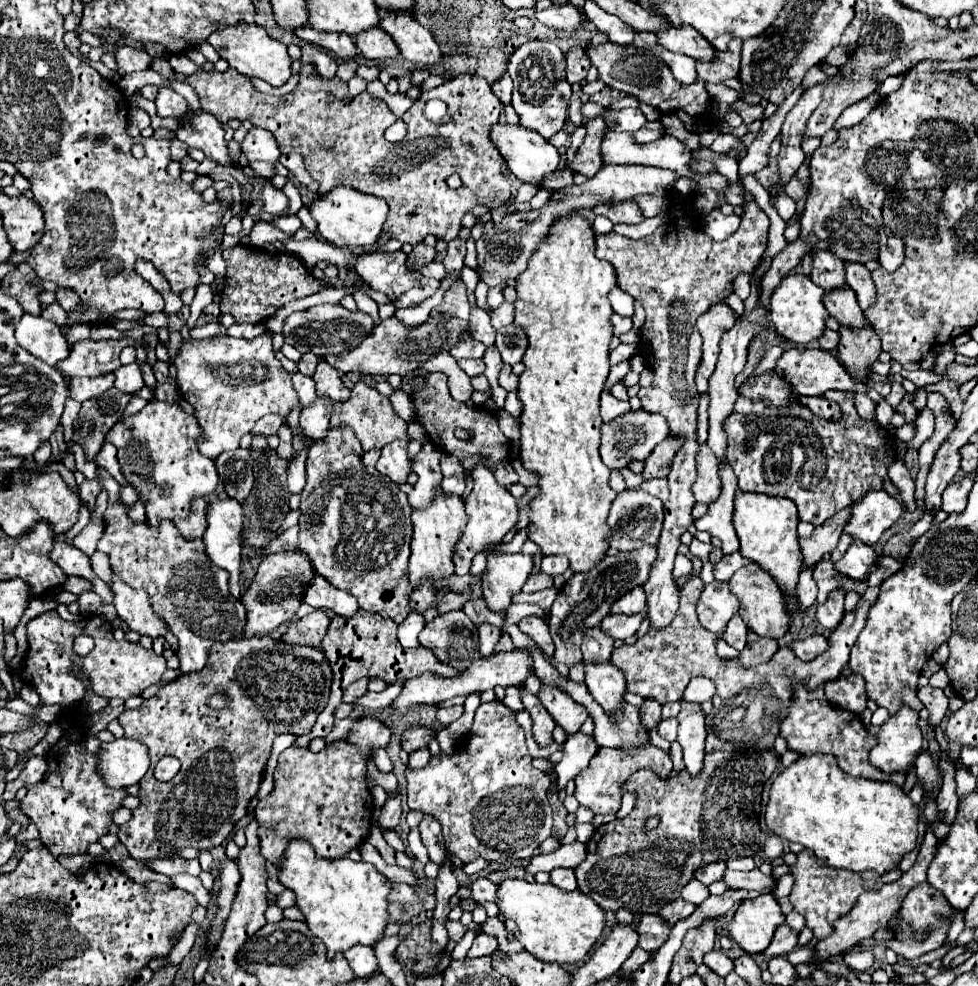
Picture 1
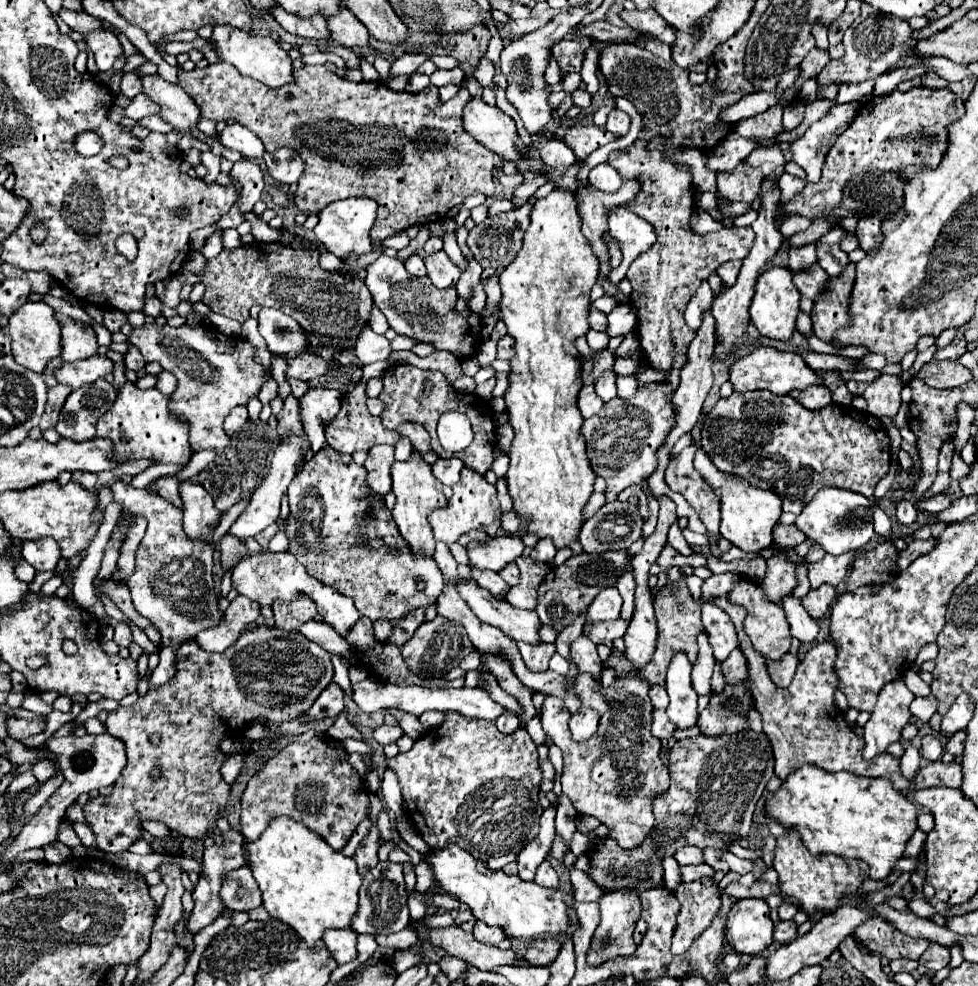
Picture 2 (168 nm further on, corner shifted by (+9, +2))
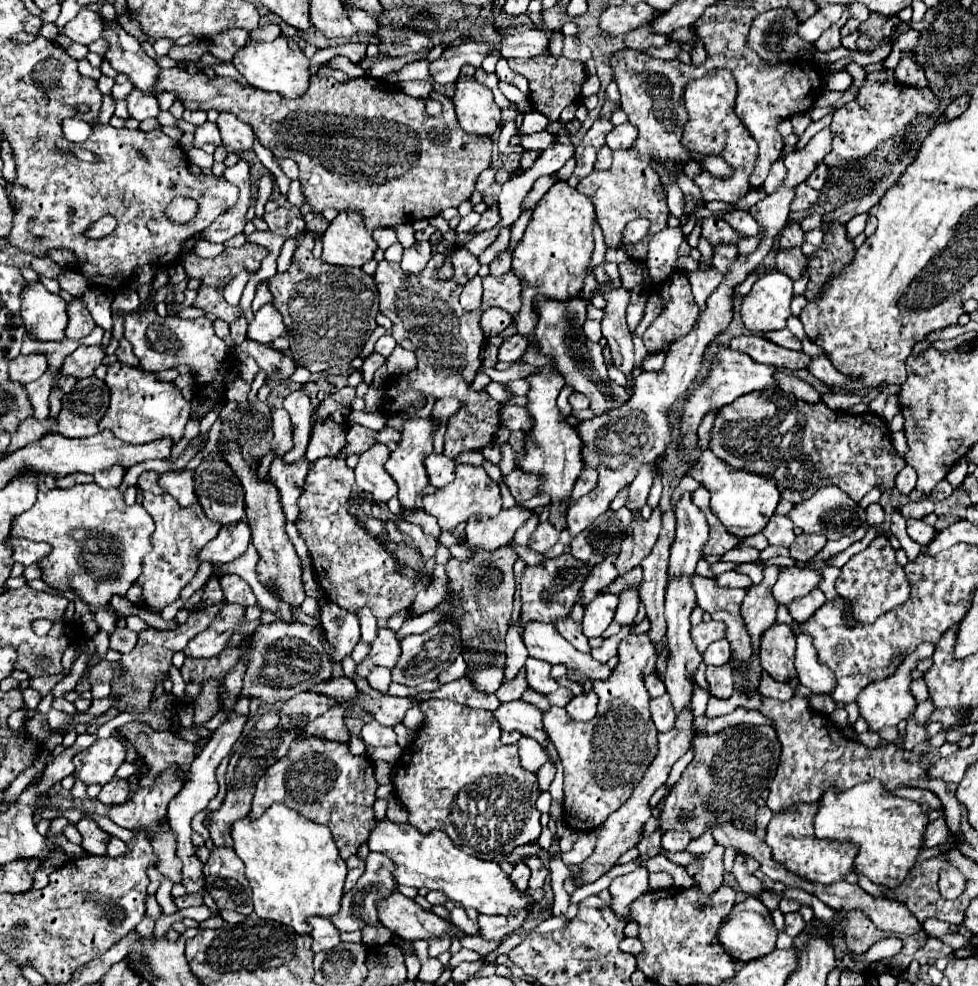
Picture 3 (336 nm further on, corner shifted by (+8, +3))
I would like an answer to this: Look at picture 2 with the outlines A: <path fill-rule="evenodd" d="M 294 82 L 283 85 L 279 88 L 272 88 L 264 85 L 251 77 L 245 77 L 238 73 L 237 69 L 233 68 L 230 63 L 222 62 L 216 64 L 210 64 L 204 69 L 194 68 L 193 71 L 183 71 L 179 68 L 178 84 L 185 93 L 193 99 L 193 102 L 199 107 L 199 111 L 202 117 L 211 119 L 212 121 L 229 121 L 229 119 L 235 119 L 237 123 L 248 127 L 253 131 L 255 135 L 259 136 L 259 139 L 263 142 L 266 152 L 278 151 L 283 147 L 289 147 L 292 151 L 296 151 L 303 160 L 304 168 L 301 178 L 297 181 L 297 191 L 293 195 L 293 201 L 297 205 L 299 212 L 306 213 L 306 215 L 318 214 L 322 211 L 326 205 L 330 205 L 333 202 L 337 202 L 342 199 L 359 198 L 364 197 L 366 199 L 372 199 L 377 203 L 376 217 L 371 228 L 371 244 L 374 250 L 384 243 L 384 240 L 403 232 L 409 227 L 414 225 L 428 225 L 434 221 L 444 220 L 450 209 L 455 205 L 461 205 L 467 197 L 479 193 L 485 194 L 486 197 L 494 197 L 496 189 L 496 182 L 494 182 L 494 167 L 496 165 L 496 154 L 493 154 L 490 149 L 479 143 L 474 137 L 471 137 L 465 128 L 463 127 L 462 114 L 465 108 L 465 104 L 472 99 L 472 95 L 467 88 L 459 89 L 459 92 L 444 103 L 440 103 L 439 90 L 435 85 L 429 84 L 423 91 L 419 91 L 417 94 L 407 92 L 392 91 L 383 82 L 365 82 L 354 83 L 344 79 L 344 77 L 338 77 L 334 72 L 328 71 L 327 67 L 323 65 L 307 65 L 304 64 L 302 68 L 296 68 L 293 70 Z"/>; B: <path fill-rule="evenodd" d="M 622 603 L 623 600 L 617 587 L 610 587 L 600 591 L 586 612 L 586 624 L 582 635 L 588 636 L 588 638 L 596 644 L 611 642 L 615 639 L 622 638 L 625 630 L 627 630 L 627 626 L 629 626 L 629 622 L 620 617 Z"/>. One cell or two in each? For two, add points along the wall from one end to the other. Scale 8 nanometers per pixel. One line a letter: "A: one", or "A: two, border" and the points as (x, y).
A: one
B: two, border (619, 615), (617, 618), (598, 622), (586, 620)

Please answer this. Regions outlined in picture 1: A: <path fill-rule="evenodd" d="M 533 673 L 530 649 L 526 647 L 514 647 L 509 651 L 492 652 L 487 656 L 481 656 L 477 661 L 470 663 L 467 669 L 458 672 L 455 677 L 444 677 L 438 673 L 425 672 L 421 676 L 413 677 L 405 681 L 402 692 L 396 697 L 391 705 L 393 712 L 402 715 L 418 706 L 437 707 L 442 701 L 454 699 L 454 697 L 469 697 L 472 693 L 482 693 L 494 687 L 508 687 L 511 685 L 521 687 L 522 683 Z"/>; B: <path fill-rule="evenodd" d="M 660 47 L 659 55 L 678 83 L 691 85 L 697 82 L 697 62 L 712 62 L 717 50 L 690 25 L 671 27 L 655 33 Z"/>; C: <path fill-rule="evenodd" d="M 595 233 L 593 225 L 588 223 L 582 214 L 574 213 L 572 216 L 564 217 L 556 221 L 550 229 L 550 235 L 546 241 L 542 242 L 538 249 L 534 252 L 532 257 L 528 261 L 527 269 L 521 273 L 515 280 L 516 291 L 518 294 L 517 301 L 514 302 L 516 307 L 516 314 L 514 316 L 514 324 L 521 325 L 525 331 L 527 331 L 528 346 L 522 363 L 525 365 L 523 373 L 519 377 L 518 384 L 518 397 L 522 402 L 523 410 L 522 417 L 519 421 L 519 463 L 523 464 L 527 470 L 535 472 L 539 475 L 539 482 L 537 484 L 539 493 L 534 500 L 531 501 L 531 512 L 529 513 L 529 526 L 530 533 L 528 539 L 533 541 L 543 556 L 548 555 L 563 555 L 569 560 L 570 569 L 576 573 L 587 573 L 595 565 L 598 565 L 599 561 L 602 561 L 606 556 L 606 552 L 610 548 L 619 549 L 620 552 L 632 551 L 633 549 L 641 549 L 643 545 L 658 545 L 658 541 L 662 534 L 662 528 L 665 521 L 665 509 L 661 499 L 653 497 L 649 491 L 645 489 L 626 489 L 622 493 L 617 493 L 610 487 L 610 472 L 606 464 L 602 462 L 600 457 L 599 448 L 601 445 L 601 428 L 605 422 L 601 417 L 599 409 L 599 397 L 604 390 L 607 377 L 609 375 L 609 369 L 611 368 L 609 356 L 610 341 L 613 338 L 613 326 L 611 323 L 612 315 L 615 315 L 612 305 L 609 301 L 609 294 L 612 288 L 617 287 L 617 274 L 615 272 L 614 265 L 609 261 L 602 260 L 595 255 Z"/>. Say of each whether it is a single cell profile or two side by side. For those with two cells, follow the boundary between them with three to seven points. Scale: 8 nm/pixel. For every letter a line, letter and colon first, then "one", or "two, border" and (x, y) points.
A: one
B: two, border (660, 49), (672, 50), (690, 56), (697, 61)
C: two, border (618, 493), (610, 505), (606, 520), (610, 528), (606, 542), (610, 547)

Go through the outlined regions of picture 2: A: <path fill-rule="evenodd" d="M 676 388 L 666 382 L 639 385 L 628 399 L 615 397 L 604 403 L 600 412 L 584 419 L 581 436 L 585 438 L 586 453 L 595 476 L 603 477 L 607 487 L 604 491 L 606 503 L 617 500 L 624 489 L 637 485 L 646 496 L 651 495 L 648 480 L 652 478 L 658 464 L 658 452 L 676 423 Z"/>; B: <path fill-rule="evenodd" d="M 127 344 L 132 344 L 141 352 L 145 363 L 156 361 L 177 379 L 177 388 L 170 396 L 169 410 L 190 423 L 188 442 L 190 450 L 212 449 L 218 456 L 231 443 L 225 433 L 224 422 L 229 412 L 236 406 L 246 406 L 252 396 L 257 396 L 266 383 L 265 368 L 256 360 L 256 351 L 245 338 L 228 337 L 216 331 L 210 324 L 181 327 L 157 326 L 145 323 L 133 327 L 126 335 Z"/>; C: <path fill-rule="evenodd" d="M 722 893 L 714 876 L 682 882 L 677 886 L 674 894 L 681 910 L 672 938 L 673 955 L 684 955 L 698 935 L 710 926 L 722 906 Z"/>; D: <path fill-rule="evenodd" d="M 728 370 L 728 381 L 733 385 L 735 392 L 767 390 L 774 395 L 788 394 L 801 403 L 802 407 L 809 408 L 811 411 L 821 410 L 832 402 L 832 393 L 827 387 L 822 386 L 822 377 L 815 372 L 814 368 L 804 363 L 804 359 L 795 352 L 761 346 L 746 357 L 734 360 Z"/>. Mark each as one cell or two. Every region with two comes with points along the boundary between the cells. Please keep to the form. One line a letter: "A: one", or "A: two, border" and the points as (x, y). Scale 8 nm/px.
A: one
B: one
C: one
D: two, border (821, 385), (810, 385), (801, 390), (792, 389), (787, 393)

